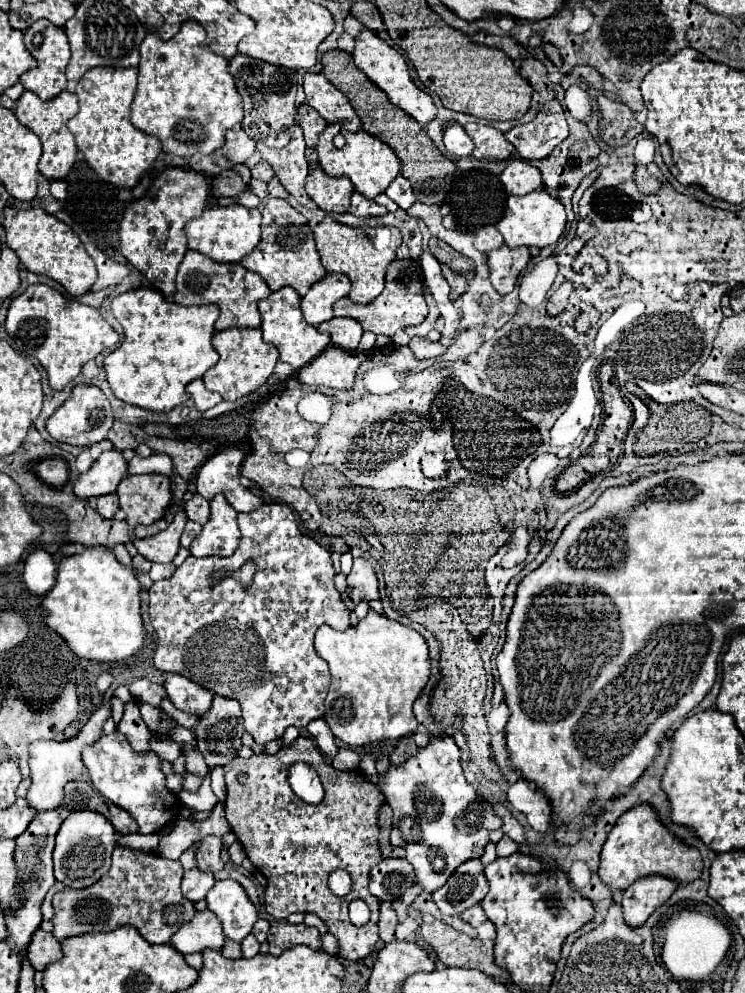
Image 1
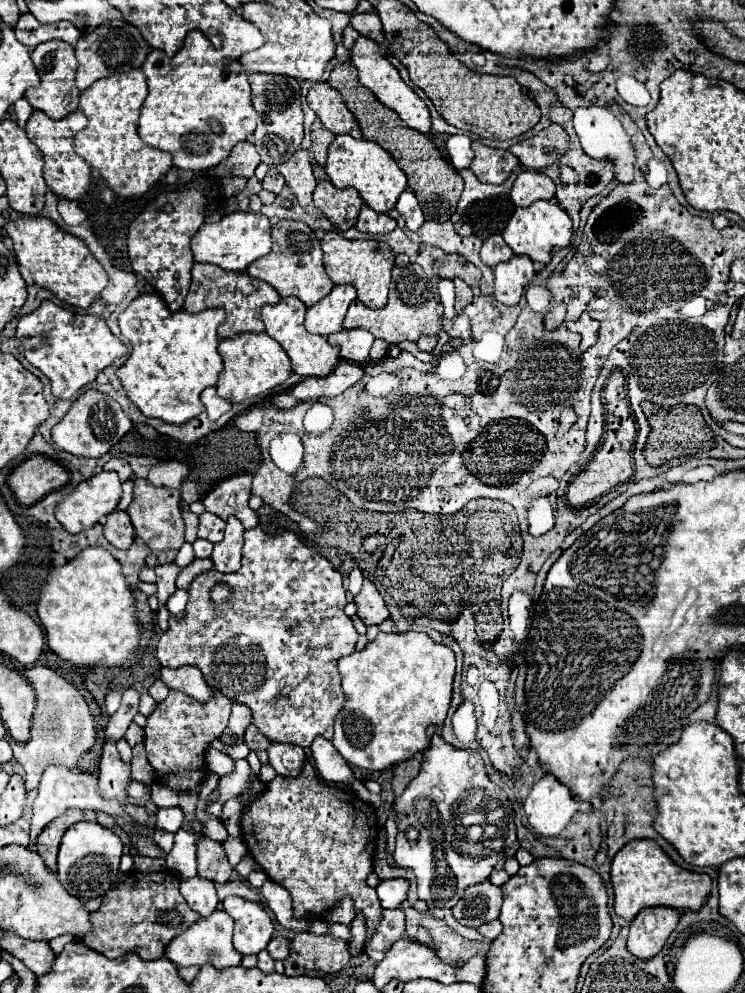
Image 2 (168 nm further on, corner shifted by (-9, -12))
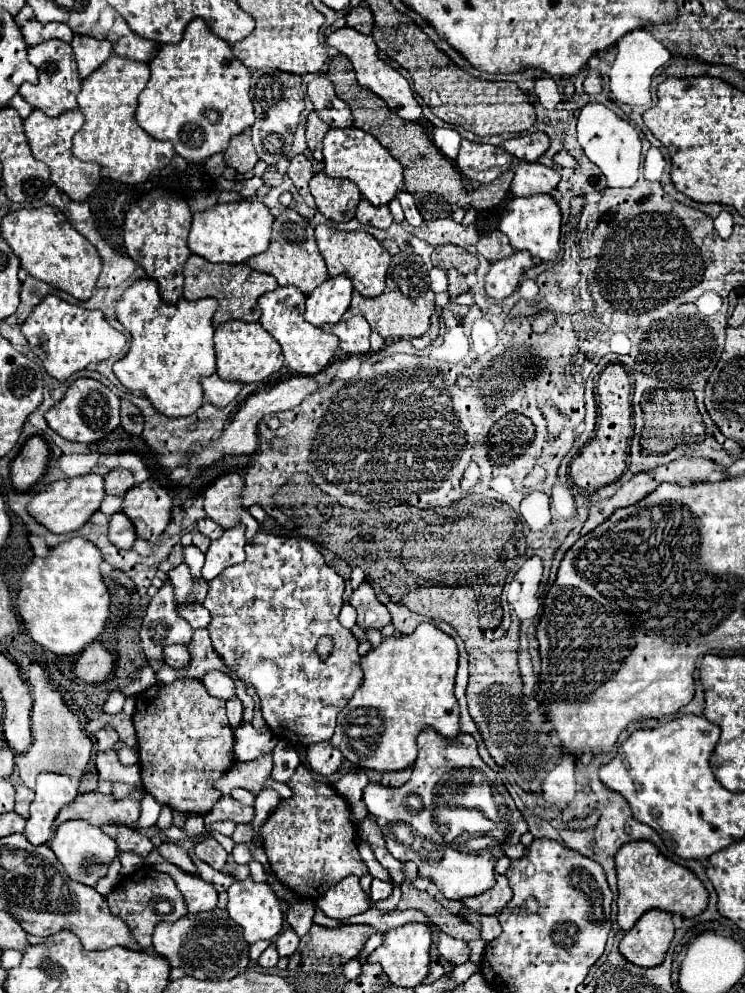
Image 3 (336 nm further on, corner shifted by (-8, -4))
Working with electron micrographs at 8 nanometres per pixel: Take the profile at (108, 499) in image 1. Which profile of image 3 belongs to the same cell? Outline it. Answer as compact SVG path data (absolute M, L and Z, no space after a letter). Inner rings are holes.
M117 512L111 516L109 520L109 540L117 546L117 548L123 548L123 550L129 550L135 542L135 530L133 530L133 524L131 520L123 514L123 512Z

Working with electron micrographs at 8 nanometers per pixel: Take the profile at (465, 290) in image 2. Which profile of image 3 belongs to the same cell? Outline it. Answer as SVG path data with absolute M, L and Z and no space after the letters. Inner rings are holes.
M455 268L447 270L447 276L449 276L449 288L447 288L449 296L459 296L459 294L469 292L469 284L467 284L465 276L459 274Z

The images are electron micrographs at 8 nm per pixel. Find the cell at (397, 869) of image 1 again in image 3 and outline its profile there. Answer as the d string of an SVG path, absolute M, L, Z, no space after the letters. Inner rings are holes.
M373 880L371 884L371 892L369 892L369 900L371 902L379 902L385 900L393 890L393 882L383 882L383 880Z

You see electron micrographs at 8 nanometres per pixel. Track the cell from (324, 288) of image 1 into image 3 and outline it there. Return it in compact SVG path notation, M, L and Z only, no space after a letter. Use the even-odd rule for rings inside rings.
M333 276L325 280L307 296L305 320L315 326L321 326L325 322L339 322L345 310L349 308L351 294L353 284L347 276Z

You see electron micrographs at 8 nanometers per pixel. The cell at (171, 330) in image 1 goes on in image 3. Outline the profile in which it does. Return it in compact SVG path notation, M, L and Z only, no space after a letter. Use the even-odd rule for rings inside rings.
M151 278L133 282L115 308L117 320L129 330L133 340L127 356L113 364L113 374L127 390L147 396L165 416L177 418L193 414L203 404L199 378L215 372L211 320L215 310L215 298L201 298L195 302L181 298L177 304L165 304L159 296L157 282Z

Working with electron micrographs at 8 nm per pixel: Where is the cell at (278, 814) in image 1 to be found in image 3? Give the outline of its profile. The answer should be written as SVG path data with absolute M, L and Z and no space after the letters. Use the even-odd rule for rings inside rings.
M299 766L295 770L295 774L289 782L289 786L293 788L293 798L279 802L275 812L267 818L265 826L261 828L261 838L263 838L263 848L269 858L269 864L275 872L275 876L279 878L279 882L283 882L291 890L295 890L301 898L317 900L319 890L323 896L333 884L347 878L347 872L353 872L357 876L367 874L367 866L363 864L363 860L359 858L359 852L357 852L355 828L349 822L349 816L351 816L349 804L331 786L311 780L307 772L309 770L305 766Z

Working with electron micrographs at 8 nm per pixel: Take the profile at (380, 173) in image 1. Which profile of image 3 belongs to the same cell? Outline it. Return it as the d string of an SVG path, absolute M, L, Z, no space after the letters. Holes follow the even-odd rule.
M331 128L323 138L325 174L357 182L363 198L373 206L389 204L403 182L403 166L379 144L377 138L359 128Z

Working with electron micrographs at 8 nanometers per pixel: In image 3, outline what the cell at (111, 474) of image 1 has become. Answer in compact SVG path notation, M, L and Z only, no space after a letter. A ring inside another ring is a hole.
M85 474L85 476L77 476L77 478L57 480L57 482L51 482L51 484L39 488L33 494L31 502L27 504L27 510L49 532L63 534L63 532L79 530L89 520L89 516L99 510L103 496L105 496L103 478L99 474Z

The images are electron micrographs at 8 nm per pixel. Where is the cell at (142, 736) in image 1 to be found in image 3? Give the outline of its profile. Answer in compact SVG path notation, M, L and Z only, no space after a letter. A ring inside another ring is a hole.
M117 748L117 756L119 756L119 762L125 764L125 766L131 766L131 764L137 764L137 762L139 762L139 754L137 754L137 750Z

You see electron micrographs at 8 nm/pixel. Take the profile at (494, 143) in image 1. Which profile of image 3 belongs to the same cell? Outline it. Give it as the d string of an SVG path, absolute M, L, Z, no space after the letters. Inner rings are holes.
M461 140L455 166L469 180L475 180L479 184L491 184L495 178L499 178L503 172L509 170L511 160L513 156L499 146Z

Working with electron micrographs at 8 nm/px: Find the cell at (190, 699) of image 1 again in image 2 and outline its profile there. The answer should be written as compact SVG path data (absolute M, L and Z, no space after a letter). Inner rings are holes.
M182 666L182 668L176 668L176 670L164 668L160 678L164 680L164 684L168 688L180 690L180 692L196 698L198 702L208 702L212 698L212 690L204 682L202 672L196 666Z

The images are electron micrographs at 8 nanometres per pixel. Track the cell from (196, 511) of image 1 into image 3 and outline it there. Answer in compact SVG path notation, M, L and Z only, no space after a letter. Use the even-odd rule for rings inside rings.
M203 518L203 520L199 520L195 526L197 526L197 530L199 530L203 536L207 536L209 540L217 540L217 538L223 534L223 530L221 530L215 522L211 522L211 518Z

